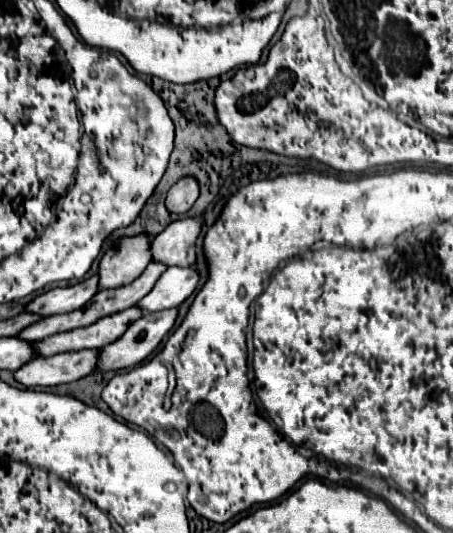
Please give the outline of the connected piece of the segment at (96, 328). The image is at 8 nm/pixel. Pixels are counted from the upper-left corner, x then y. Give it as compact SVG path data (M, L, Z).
M129 307L113 317L99 319L89 327L79 327L73 331L51 335L49 339L41 339L37 341L35 349L41 353L41 357L51 357L57 353L79 351L79 349L103 349L105 345L119 339L129 327L129 323L137 321L141 315L143 313L139 307Z

